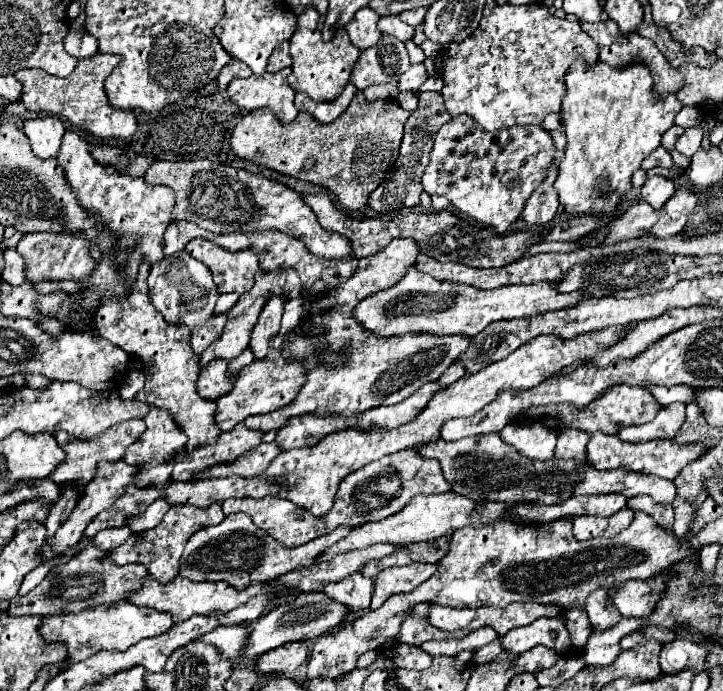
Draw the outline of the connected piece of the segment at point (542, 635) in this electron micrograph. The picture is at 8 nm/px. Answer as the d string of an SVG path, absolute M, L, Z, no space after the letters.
M538 618L528 626L512 628L508 634L500 636L504 652L524 652L526 648L544 644L558 654L566 654L570 650L568 630L562 626L558 618Z

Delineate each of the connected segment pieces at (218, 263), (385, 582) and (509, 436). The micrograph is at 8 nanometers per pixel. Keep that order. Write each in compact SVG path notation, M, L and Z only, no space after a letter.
M194 238L190 244L186 244L184 250L210 268L220 294L250 292L254 274L260 270L258 256L252 250L226 252L206 238Z
M410 564L410 566L396 566L386 568L376 576L376 592L372 596L370 608L380 608L392 594L406 594L416 590L422 582L426 582L430 576L434 576L438 570L438 564Z
M514 420L500 432L502 440L516 448L516 452L524 454L532 460L548 460L552 458L556 446L556 430L540 424L540 422L518 422Z

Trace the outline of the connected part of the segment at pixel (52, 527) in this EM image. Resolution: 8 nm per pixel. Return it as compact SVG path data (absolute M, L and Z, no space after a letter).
M68 488L68 492L64 492L64 496L52 506L52 512L48 514L46 520L46 530L48 530L48 538L52 538L56 534L56 530L60 528L60 524L70 516L70 512L76 506L76 490Z

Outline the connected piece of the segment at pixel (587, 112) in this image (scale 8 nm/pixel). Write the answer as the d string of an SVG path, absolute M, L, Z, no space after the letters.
M580 58L566 74L566 88L560 130L568 144L554 188L564 212L572 216L612 216L626 192L632 190L632 172L660 146L662 134L674 126L674 118L682 106L676 96L666 96L664 100L652 98L652 76L638 62L618 70L598 62L586 70Z

